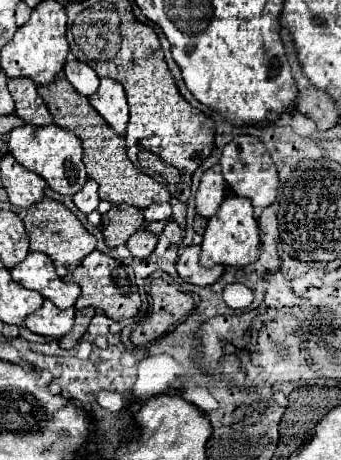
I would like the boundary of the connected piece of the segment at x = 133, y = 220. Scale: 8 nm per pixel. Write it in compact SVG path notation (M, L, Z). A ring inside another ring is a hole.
M117 204L107 214L101 216L101 232L105 238L105 244L109 248L117 248L129 240L141 226L145 218L143 212L129 204Z

